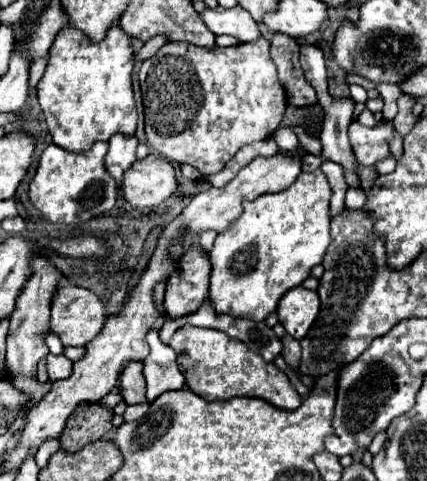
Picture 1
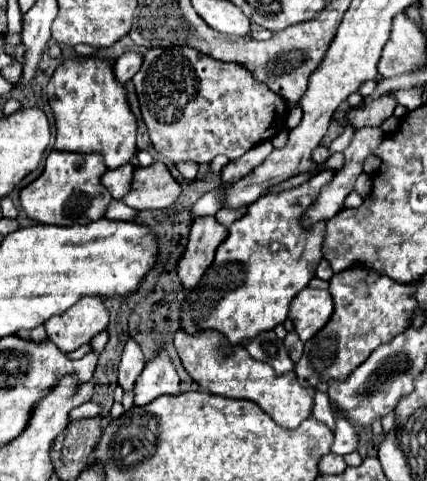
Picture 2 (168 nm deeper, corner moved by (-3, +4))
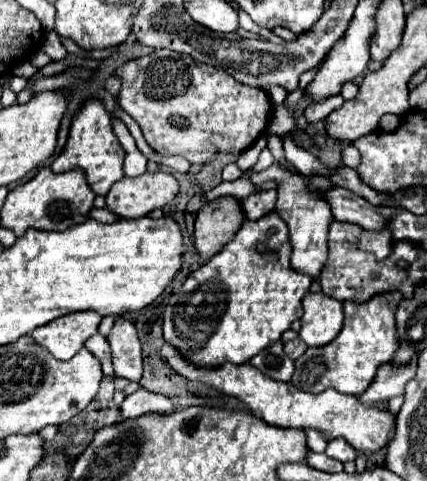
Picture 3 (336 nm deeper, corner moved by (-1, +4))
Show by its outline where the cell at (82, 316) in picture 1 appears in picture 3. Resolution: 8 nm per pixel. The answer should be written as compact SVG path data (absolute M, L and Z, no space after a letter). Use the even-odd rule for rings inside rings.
M93 311L65 315L65 319L55 319L49 327L37 327L31 337L45 347L53 357L61 361L69 361L85 341L97 333L101 315Z

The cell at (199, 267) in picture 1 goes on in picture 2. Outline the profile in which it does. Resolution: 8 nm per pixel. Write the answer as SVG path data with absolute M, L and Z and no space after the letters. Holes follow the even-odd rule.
M199 217L191 225L189 243L177 263L177 277L185 291L191 291L195 283L205 275L207 267L213 263L215 249L227 237L227 227L219 225L215 217Z

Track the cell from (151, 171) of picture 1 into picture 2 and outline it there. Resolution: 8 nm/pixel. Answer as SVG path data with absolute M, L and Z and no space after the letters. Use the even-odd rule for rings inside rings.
M153 161L149 167L135 169L131 191L123 197L123 203L133 209L165 209L179 195L181 187L165 163Z

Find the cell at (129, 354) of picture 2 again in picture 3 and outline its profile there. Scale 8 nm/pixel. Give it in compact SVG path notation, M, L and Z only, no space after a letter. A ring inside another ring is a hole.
M117 317L111 333L107 335L107 341L111 345L115 375L125 377L129 381L139 381L143 373L143 355L133 321Z

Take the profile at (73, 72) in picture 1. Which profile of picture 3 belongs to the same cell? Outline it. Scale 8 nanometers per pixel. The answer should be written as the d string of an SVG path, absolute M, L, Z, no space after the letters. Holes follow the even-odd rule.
M87 101L81 107L81 111L73 117L67 145L65 145L63 153L51 163L51 169L55 173L81 169L85 173L85 177L87 177L87 183L89 183L91 191L95 195L105 197L109 193L111 185L125 177L123 159L125 159L125 151L123 151L121 143L117 141L117 137L115 137L115 133L111 129L111 115L107 113L107 109L99 101Z

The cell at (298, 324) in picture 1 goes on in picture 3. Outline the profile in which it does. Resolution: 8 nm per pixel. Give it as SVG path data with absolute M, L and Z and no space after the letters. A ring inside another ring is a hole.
M307 293L303 297L303 319L301 319L301 331L299 337L309 347L319 347L331 343L343 327L343 303L337 303L335 299L329 299L325 293Z

